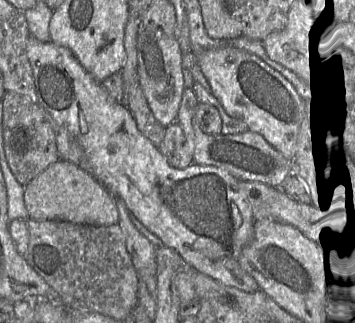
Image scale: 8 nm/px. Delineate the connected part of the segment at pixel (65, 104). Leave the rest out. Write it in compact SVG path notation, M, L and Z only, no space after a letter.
M30 34L26 43L26 54L32 67L38 104L53 117L57 124L64 126L77 139L87 156L88 162L90 163L90 174L96 178L96 180L99 181L113 196L122 199L130 213L149 231L155 234L161 240L163 245L174 249L187 267L209 276L226 286L235 287L246 292L259 290L256 280L249 275L238 262L241 250L251 239L254 223L251 206L247 201L244 192L240 189L240 180L225 170L214 166L201 165L195 162L183 169L172 167L159 149L139 131L136 121L129 108L124 103L116 102L102 86L102 83L96 80L88 71L85 70L68 48L58 45L52 41L41 42Z

